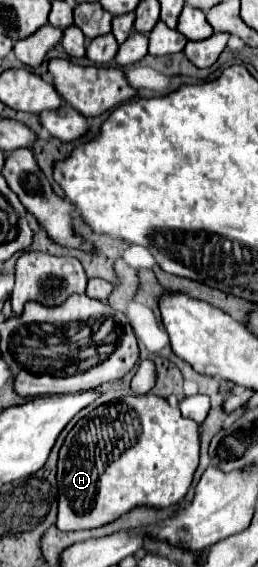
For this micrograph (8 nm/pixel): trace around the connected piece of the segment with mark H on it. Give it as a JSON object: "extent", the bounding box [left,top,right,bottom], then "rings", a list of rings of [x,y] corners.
{"extent":[57,394,199,532],"rings":[[[143,394],[143,396],[121,396],[113,402],[101,404],[93,410],[93,418],[81,418],[71,432],[67,434],[61,450],[59,450],[59,462],[57,462],[57,486],[59,486],[59,514],[57,514],[57,528],[63,532],[69,530],[87,530],[87,528],[97,528],[103,526],[107,522],[113,522],[117,516],[125,514],[127,510],[131,510],[133,506],[157,506],[157,508],[167,508],[171,504],[177,504],[183,500],[183,496],[187,494],[191,480],[193,480],[193,472],[197,470],[199,464],[199,424],[195,420],[183,418],[179,408],[169,406],[169,402],[161,396],[155,394]]]}

